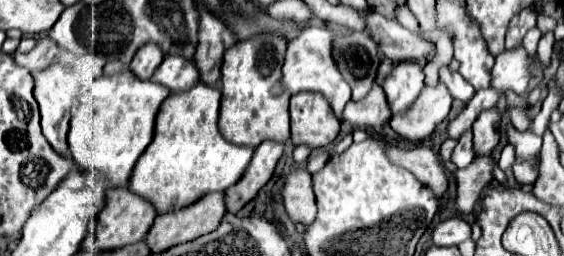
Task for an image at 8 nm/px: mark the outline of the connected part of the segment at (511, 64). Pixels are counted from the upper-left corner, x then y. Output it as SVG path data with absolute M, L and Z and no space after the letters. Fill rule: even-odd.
M523 44L503 50L499 56L495 56L495 66L491 70L493 74L493 89L506 92L506 90L520 90L522 94L529 83L529 56Z

